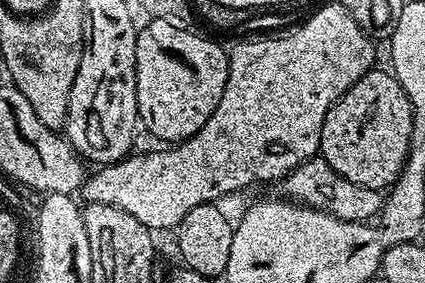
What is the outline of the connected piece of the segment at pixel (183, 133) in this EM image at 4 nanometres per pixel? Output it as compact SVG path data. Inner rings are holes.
M166 18L148 19L148 24L138 29L137 38L137 110L139 119L144 129L148 128L159 142L178 142L187 140L217 110L217 102L221 102L221 94L225 94L225 82L227 81L228 49L190 32L187 26Z

